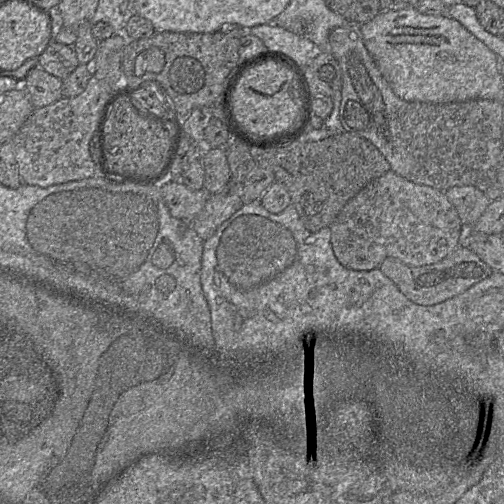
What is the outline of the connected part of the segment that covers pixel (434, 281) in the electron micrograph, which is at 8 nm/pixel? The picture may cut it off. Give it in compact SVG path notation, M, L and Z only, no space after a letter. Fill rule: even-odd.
M463 242L438 263L425 266L409 266L397 258L386 258L379 267L400 292L415 304L431 306L455 297L476 283L486 279L493 271Z

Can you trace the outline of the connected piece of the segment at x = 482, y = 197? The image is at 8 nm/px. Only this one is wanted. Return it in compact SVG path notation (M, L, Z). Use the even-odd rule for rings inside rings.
M471 185L454 186L444 193L465 227L472 227L491 202L482 191Z

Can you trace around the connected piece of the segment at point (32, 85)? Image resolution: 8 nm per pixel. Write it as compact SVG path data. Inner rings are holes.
M35 66L18 84L26 90L34 108L40 108L63 97L62 80L41 67Z

